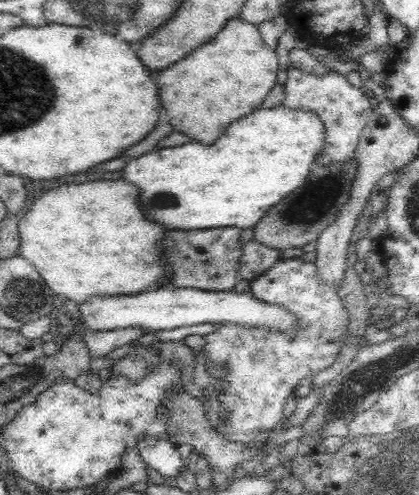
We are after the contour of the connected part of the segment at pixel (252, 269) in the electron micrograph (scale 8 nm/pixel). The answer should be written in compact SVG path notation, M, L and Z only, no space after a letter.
M254 240L243 243L238 275L241 280L252 282L267 272L280 260L282 250L270 248Z

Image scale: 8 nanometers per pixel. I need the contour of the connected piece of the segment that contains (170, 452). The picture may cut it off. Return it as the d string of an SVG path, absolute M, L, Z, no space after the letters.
M153 436L138 440L136 448L142 460L148 467L166 478L174 478L186 465L178 453L178 444L172 441L158 440Z

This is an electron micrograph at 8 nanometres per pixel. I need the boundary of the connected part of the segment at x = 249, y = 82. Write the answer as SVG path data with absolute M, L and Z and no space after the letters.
M239 17L228 20L224 28L213 37L208 44L196 48L190 56L176 62L174 66L162 70L158 74L158 88L160 88L160 102L170 116L170 124L174 132L186 134L204 146L214 144L218 136L228 128L234 120L250 114L256 106L264 102L272 87L277 83L276 74L279 66L278 56L263 40L258 24L250 24Z

